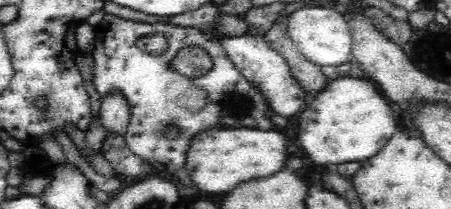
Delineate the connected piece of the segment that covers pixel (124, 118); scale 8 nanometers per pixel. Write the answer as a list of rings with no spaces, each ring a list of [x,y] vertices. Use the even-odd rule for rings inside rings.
[[[120,87],[111,89],[101,98],[100,119],[104,127],[125,134],[130,119],[129,98]]]

